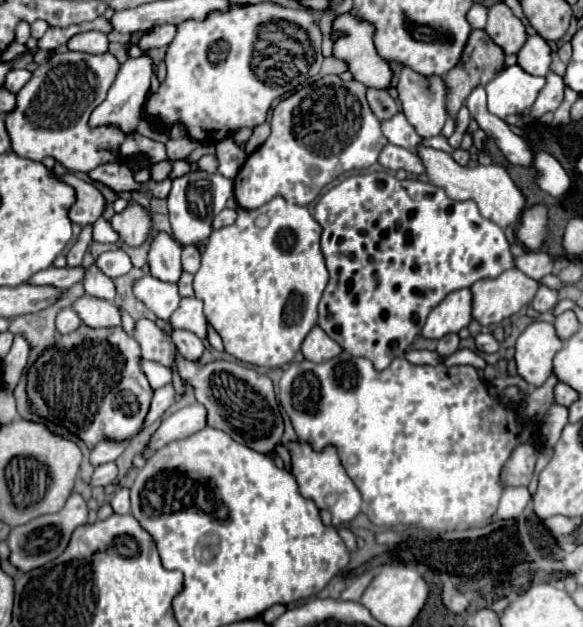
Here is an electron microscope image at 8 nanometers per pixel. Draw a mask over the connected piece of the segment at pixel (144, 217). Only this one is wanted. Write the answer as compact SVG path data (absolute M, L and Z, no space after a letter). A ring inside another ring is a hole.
M136 199L128 201L128 207L122 213L110 217L110 227L118 233L118 241L130 247L144 245L152 235L152 209L142 207Z

